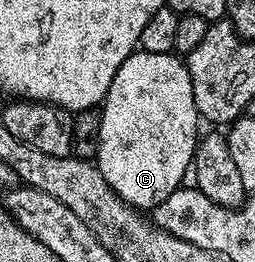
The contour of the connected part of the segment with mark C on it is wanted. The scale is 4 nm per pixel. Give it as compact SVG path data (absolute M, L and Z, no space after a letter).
M143 51L131 53L126 59L126 63L122 63L122 67L118 67L118 75L114 75L114 83L110 83L110 91L103 99L102 112L100 114L100 142L98 143L98 151L96 152L94 163L99 167L102 179L106 179L106 183L110 183L112 190L127 205L133 205L134 208L141 211L151 211L155 209L158 203L162 203L167 199L174 190L181 188L185 184L184 176L187 173L189 176L192 169L192 156L196 154L198 140L196 128L199 125L202 125L202 118L194 103L194 87L190 83L187 64L179 56L172 53L145 53Z

